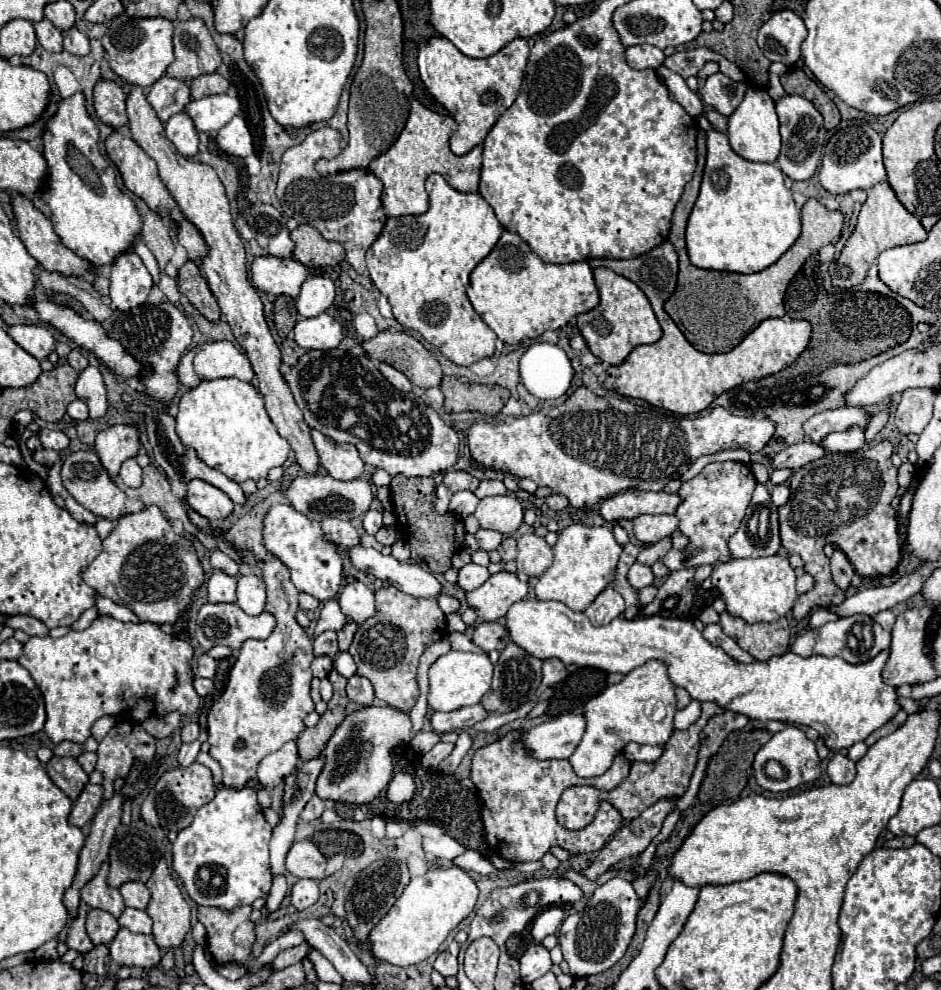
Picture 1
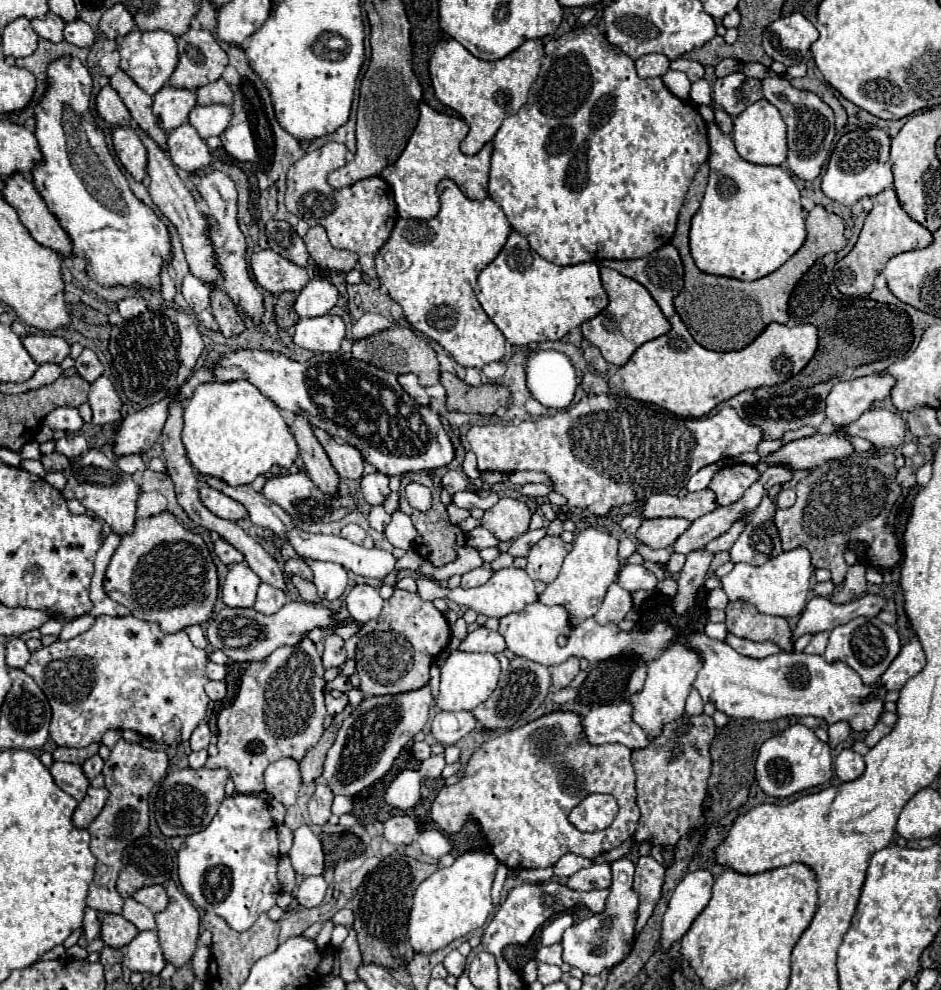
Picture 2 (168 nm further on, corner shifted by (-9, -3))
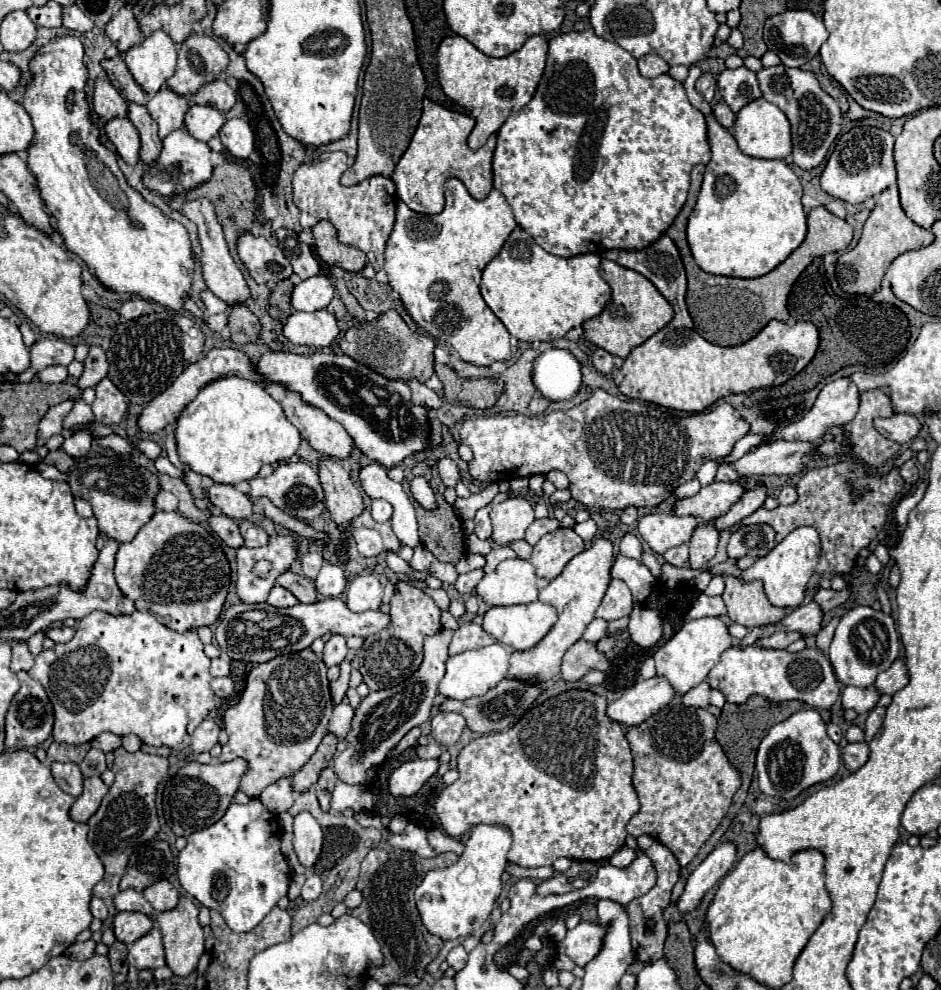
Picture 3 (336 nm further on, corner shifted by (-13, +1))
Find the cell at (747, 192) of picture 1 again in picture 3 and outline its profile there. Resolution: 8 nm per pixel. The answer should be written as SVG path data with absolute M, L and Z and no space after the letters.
M714 114L706 116L708 142L712 148L712 160L706 166L702 190L694 212L688 218L688 244L696 264L708 274L758 278L774 270L784 262L806 238L806 214L802 208L802 184L794 170L784 160L760 160L746 156L734 136L716 122Z

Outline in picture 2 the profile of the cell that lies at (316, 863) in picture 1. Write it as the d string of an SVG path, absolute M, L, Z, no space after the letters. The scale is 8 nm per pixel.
M298 826L294 830L294 844L288 852L296 874L318 876L324 872L324 852L320 836L310 826Z

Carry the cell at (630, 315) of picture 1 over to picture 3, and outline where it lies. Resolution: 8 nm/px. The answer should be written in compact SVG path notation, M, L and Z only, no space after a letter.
M602 260L602 278L612 288L612 300L606 304L600 316L584 322L584 334L590 342L604 348L606 352L626 358L632 348L640 346L652 334L662 330L674 318L674 312L668 300L654 288L654 284L634 270L622 268L612 260Z

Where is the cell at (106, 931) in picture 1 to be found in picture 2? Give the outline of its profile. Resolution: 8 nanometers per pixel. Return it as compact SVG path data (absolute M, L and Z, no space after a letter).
M106 914L104 922L102 922L102 936L100 938L106 942L106 946L122 948L128 942L132 942L136 934L138 934L138 928L132 922L128 922L124 916Z

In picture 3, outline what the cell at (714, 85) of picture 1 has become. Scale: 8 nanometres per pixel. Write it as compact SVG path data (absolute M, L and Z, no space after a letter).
M740 66L736 70L724 70L718 76L718 90L732 112L738 112L748 102L762 96L756 74L746 66Z

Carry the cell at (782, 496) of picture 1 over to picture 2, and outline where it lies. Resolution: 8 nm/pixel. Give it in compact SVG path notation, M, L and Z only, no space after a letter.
M782 490L778 496L776 496L776 506L778 508L790 508L792 504L796 502L796 494L794 494L794 490Z

